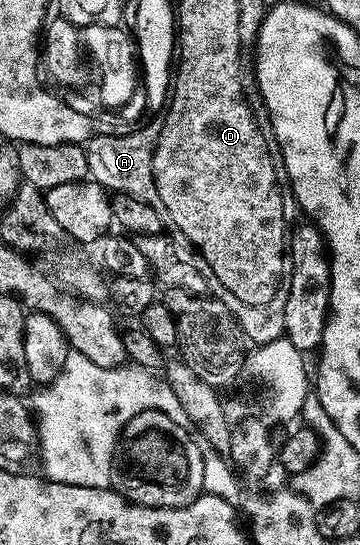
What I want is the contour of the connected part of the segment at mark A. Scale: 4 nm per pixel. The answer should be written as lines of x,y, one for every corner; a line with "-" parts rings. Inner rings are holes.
155,120
155,122
149,122
146,124
146,126
138,125
136,128
138,130
133,130
130,132
130,134
101,134
101,132
94,133
93,137
89,139
87,145
85,146
85,155
87,156
87,164
89,165
89,178
92,179
92,181
98,182
101,186
105,187
106,191
112,192
113,194
126,194
127,196
135,196
135,200
139,200
143,204
147,204
151,208
155,208
155,212
159,212
160,214
165,214
165,205
163,204
163,200
159,200
159,192
155,188
155,176
153,175
153,157
155,156
155,148
157,147
157,141
159,140
159,136
161,135
161,122

